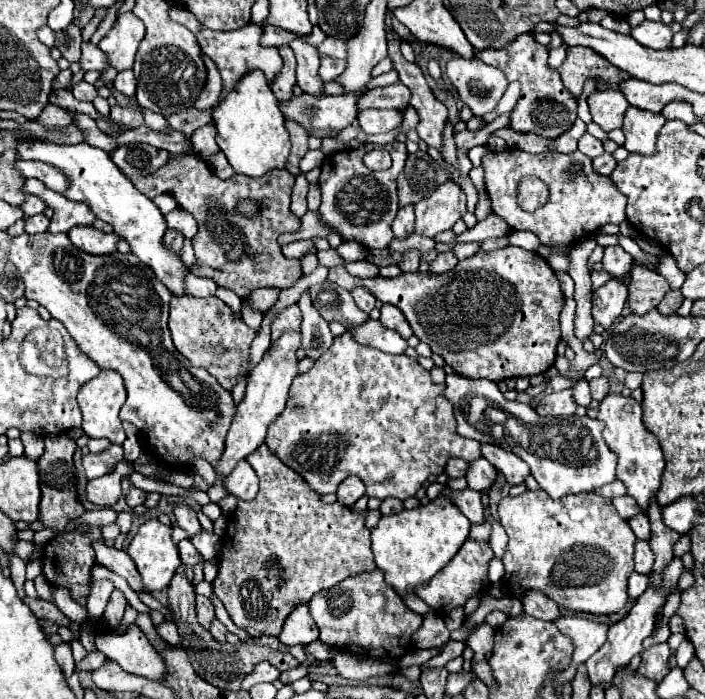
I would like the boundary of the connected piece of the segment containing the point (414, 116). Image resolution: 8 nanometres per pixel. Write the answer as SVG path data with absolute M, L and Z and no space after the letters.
M408 106L406 110L404 110L404 119L402 122L401 132L396 137L397 141L405 142L407 132L416 127L418 124L418 112L412 108L412 106Z

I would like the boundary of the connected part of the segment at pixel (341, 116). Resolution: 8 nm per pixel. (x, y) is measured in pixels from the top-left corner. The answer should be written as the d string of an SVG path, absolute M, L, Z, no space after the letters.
M300 94L280 102L284 118L298 122L306 130L344 130L356 120L356 100L360 96L314 96Z

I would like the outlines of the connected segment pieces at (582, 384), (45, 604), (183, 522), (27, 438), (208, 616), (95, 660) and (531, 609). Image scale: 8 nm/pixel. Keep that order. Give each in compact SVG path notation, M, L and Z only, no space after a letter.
M586 378L574 384L574 400L576 400L580 406L586 406L586 408L588 408L588 404L590 404L592 398L590 398L590 386L588 386L588 380L586 380Z
M26 598L26 604L28 608L40 618L40 620L50 620L58 626L70 626L72 620L54 604L54 602L48 602L48 600L32 600L32 598Z
M180 504L174 506L174 514L176 514L178 526L188 534L188 538L194 538L196 534L202 532L202 526L200 526L200 522L196 518L196 512L190 510L188 506L180 506Z
M22 434L20 436L22 444L24 444L24 456L28 460L38 460L44 452L44 440L42 436L36 436L36 434Z
M200 594L196 596L196 614L198 614L198 622L204 628L208 628L212 618L214 618L214 606L206 596L200 596Z
M94 650L89 652L81 662L76 663L76 668L79 670L94 671L104 664L105 659L105 655L98 650Z
M526 592L522 596L522 606L524 606L524 612L528 616L534 616L534 618L540 618L540 620L558 620L560 618L560 608L554 600L550 600L548 596L544 596L542 592Z

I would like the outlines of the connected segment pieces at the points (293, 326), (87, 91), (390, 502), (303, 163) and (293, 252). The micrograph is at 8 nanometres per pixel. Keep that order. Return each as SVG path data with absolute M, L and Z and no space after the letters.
M296 304L288 306L272 322L272 340L276 342L282 336L282 332L286 332L286 330L300 332L300 324L302 324L302 312L300 312L300 308Z
M78 82L78 84L74 84L72 86L72 94L74 94L74 98L78 98L78 100L86 100L86 102L92 102L94 98L96 98L96 88L94 88L94 84L88 84L88 82Z
M386 498L382 500L382 506L380 506L380 512L386 516L386 514L398 514L402 510L402 500L396 500L396 498Z
M310 150L310 152L300 160L300 170L302 170L302 172L308 172L308 170L320 166L324 158L326 158L326 154L324 154L322 150Z
M311 239L301 240L282 246L282 252L288 258L299 258L308 251L318 252Z

